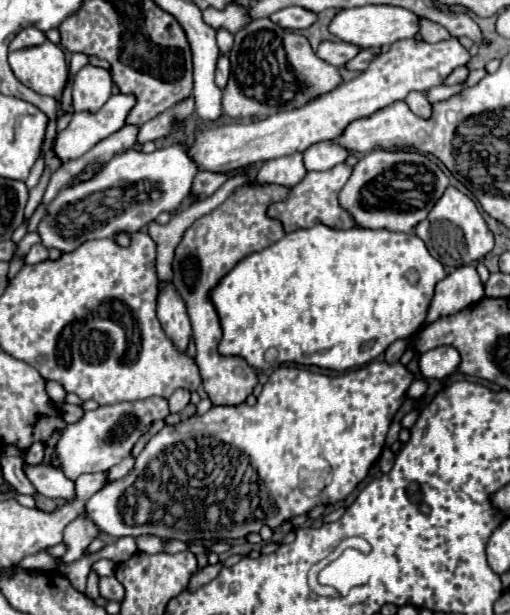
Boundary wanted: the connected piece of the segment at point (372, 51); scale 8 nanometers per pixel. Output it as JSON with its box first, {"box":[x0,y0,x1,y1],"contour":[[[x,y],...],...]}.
{"box":[346,48,380,72],"contour":[[[362,48],[362,52],[360,52],[356,58],[352,58],[352,60],[346,64],[346,68],[348,68],[348,70],[362,72],[378,54],[380,54],[378,48]]]}

